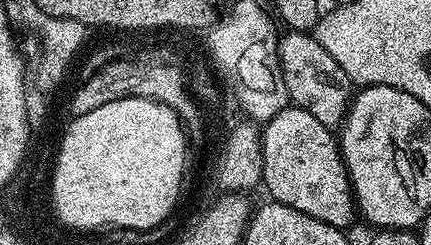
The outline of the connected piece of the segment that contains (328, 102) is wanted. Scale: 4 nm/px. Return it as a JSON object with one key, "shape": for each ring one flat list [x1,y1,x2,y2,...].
{"shape":[[286,32,280,38,277,56,281,59,281,78,289,92,290,102,298,109,311,111,311,115,315,115,323,127,336,130,344,121,355,92,343,67,339,67,339,63,335,63,335,59,323,51,316,36,309,33]]}

